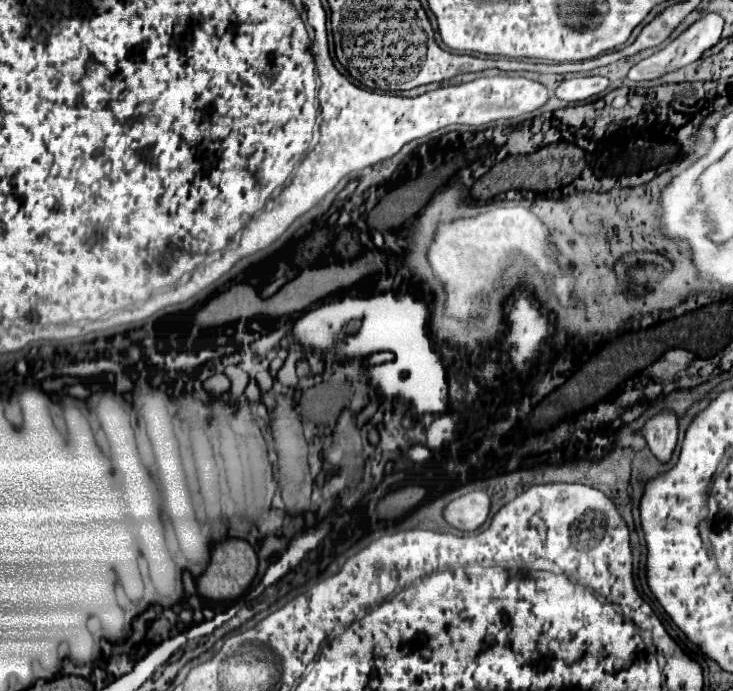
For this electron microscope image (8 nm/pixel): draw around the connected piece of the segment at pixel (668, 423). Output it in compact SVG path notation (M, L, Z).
M662 409L656 415L652 415L646 425L642 427L640 435L648 441L650 451L660 459L668 461L676 441L678 441L678 419L672 409Z

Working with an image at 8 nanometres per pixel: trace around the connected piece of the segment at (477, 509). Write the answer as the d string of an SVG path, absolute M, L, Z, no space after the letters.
M470 491L444 507L444 519L462 531L474 531L490 513L490 497L484 491Z

